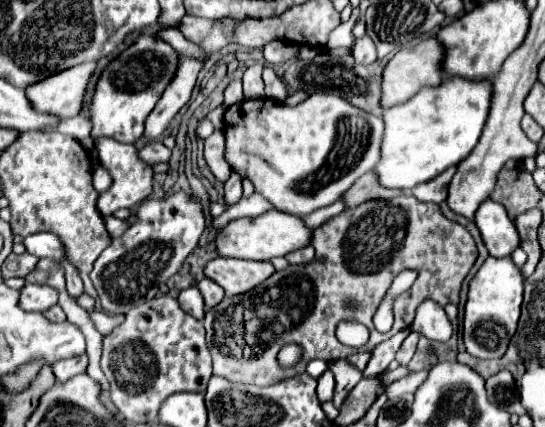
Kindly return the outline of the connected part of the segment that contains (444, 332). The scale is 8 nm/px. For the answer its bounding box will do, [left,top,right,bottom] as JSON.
[412,300,452,342]

